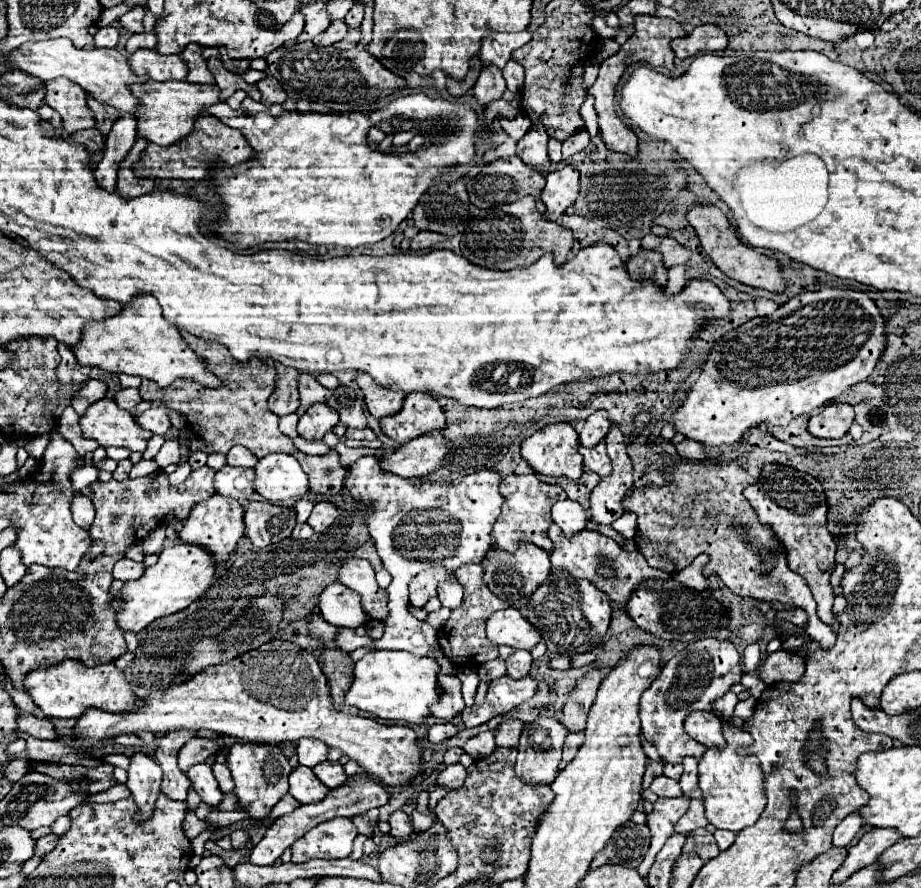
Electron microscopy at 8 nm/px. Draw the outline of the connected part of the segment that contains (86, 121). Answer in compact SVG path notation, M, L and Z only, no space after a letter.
M56 78L46 82L44 86L46 104L62 116L62 128L68 134L74 134L82 128L96 128L94 112L86 104L86 92L78 84L66 78Z

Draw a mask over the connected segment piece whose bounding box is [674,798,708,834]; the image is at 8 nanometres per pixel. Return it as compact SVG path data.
M690 800L690 808L688 808L688 812L678 820L678 824L676 824L676 832L680 832L680 834L690 834L692 830L696 830L696 828L704 828L708 824L708 820L706 820L706 816L704 816L704 804L702 804L702 800Z

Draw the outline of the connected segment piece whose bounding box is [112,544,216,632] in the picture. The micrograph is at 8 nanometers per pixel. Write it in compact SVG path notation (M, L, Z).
M198 544L166 546L160 552L160 558L154 566L146 568L138 580L124 584L124 588L122 588L122 598L126 600L124 610L118 610L116 602L112 602L112 606L116 610L118 626L122 630L140 632L156 618L170 616L170 614L176 614L176 612L188 608L194 600L198 600L212 586L214 572L216 572L214 554L210 550L206 550L204 546L198 546Z

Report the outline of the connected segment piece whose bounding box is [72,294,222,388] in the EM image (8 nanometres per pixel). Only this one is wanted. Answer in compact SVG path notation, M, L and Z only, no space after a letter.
M148 294L134 298L134 302L126 304L120 314L108 318L106 322L86 324L82 342L72 350L78 362L82 362L84 366L98 366L116 374L136 374L140 378L154 380L162 388L170 386L178 378L194 380L206 388L222 386L222 380L208 372L206 362L202 362L202 358L198 358L198 354L188 348L178 328L170 326L170 322L164 320L158 300Z

